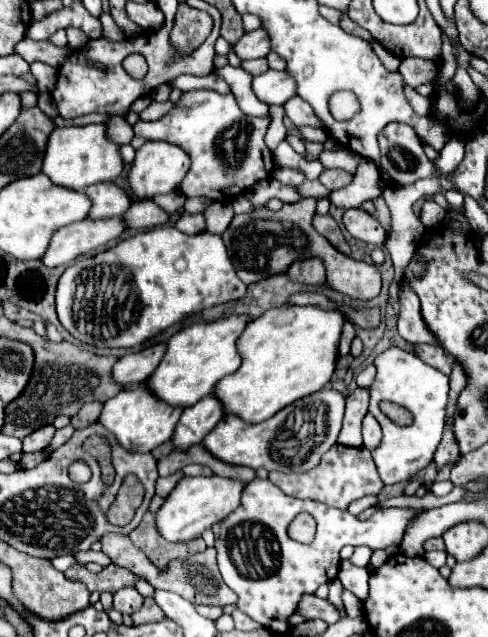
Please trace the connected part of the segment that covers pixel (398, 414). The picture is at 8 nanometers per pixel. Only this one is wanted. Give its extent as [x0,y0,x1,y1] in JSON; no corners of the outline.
[380,401,412,425]

